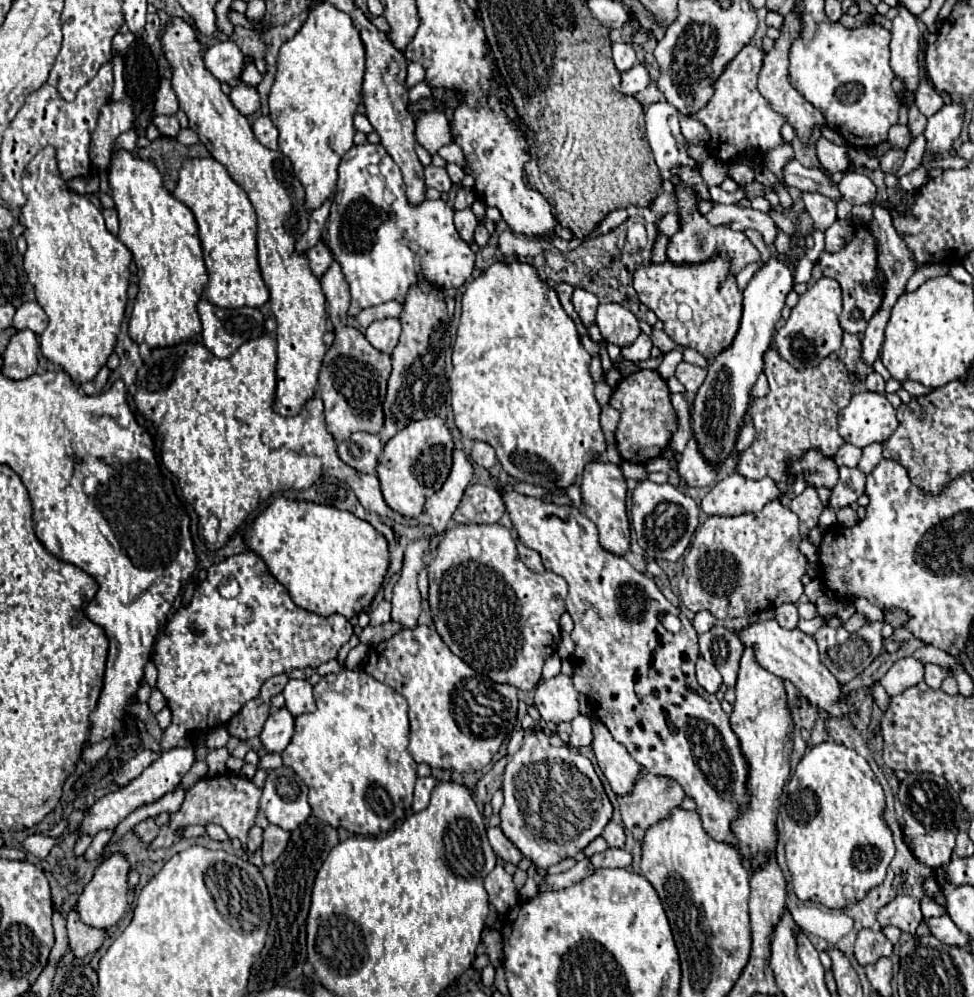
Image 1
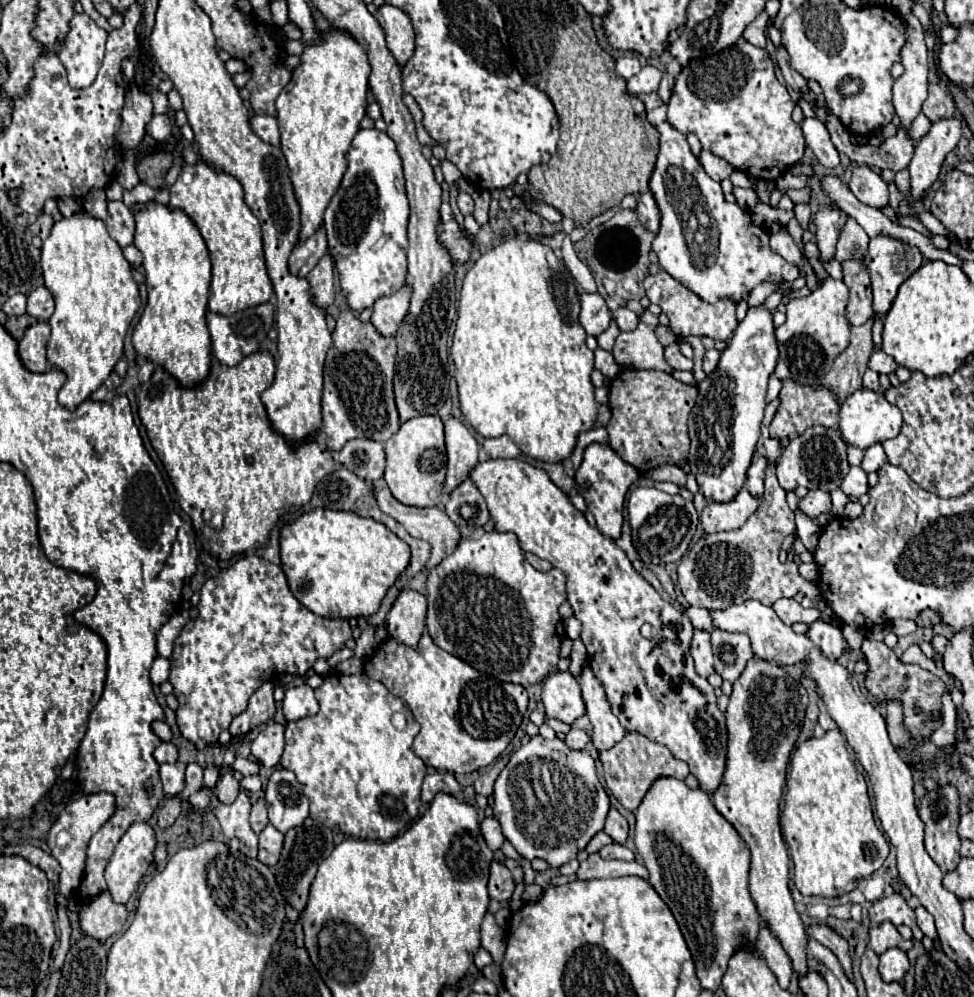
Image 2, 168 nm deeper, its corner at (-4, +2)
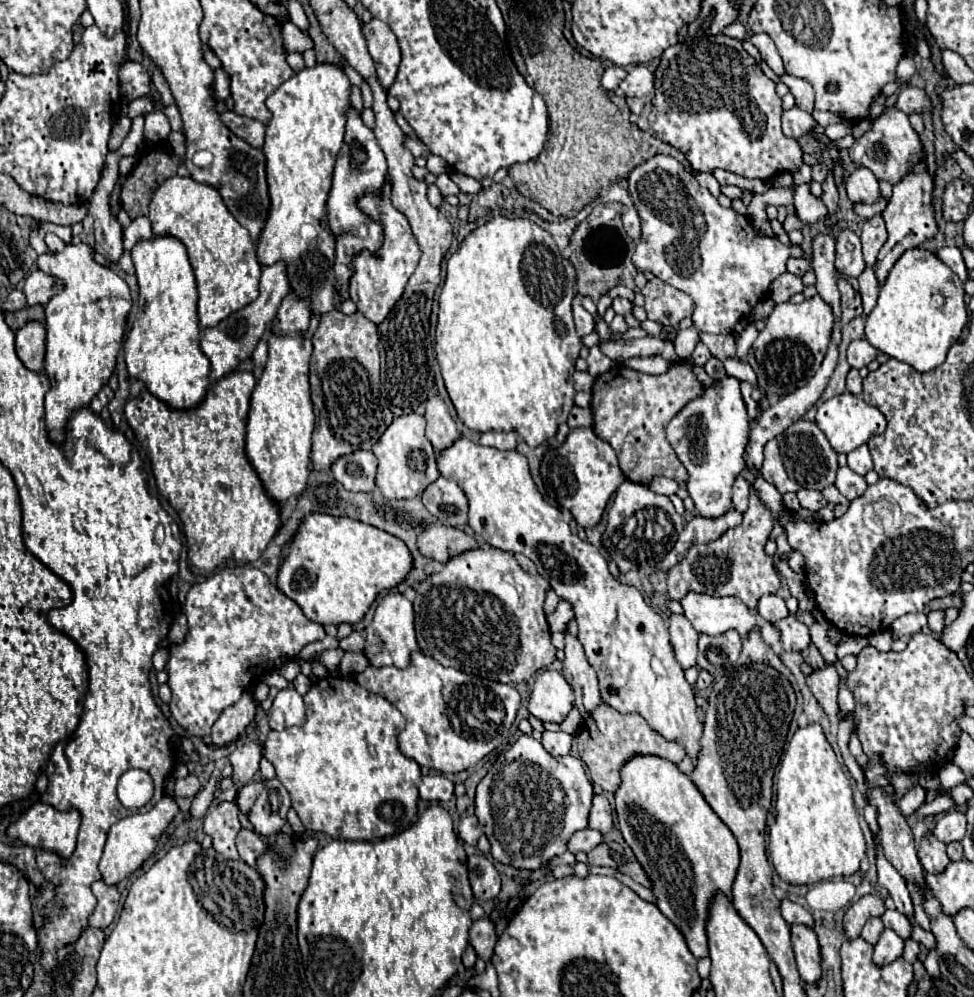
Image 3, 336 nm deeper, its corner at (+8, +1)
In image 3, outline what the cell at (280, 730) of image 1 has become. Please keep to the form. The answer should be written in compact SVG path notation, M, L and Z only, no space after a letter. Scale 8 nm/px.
M247 742L239 748L235 748L229 756L231 766L233 766L233 784L241 790L253 774L259 770L259 760L261 760L261 744L257 742Z

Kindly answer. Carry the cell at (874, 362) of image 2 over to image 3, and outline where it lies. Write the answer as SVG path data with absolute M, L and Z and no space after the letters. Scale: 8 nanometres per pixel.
M855 340L847 348L847 360L853 368L867 366L871 360L875 360L875 356L877 356L877 350L867 340Z

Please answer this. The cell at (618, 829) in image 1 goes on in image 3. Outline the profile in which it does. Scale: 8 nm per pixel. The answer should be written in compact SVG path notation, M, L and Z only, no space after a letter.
M603 794L593 796L593 806L591 806L591 814L589 814L589 828L597 828L603 834L607 834L613 828L611 806Z

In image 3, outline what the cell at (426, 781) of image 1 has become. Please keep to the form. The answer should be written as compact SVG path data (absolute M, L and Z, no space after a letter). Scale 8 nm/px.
M423 776L419 796L429 802L447 802L453 796L453 782L445 776Z

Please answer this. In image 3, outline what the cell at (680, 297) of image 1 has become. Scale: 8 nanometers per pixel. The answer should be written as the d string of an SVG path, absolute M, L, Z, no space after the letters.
M659 278L647 282L641 292L645 296L645 312L649 320L679 326L681 318L689 318L693 314L693 300L685 292L661 282Z

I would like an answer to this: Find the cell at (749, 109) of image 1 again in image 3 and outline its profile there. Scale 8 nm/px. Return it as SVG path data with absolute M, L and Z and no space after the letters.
M715 34L685 40L665 50L655 70L655 98L649 114L649 128L659 140L677 148L699 172L713 174L713 170L723 168L743 178L767 182L779 172L795 174L803 164L801 144L781 132L781 110L775 82L763 74L755 58L743 50L739 40Z

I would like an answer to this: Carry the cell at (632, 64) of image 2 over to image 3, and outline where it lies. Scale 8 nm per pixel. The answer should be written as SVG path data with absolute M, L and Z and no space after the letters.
M607 66L605 68L605 74L603 74L603 88L605 90L617 90L619 88L619 84L625 80L625 76L627 76L627 70L625 68L621 68L621 66Z

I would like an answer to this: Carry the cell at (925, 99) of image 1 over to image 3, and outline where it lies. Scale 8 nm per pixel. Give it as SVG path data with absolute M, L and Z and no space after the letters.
M907 84L899 90L899 98L895 102L895 108L905 112L905 114L913 114L913 112L921 112L921 110L929 110L931 108L931 100L925 96L923 90Z

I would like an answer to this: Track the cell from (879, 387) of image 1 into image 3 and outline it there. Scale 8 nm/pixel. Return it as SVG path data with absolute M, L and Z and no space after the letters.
M851 368L851 372L847 374L847 390L855 396L861 396L861 376L857 368Z

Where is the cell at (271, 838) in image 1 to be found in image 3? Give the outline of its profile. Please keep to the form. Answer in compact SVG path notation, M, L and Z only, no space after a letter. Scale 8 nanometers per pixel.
M241 828L241 832L237 834L237 850L245 864L255 866L255 860L259 858L259 854L265 852L265 842L253 830Z

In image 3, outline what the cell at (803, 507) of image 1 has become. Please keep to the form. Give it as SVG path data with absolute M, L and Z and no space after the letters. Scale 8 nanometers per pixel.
M799 490L797 498L799 498L799 502L801 502L803 508L813 510L813 512L821 510L827 504L825 498L823 498L823 494L819 490Z

